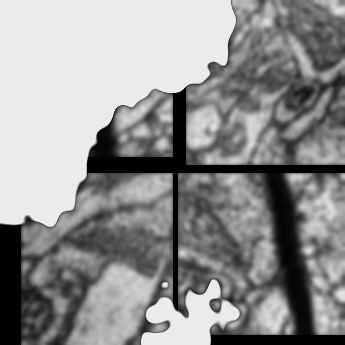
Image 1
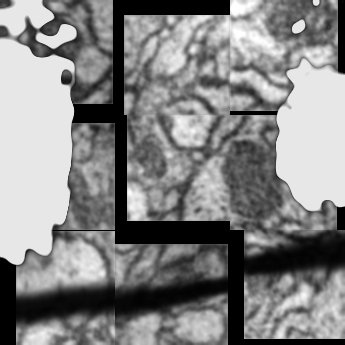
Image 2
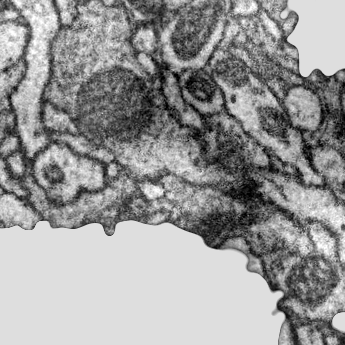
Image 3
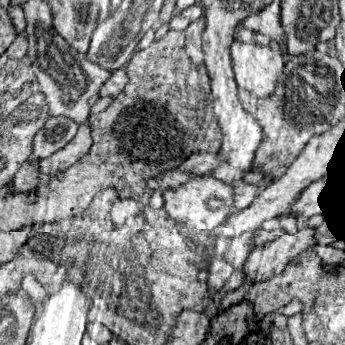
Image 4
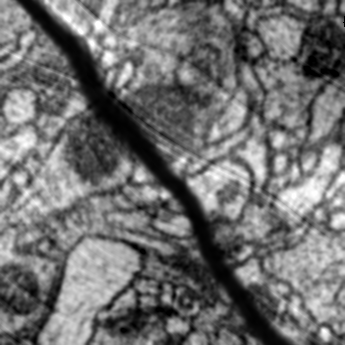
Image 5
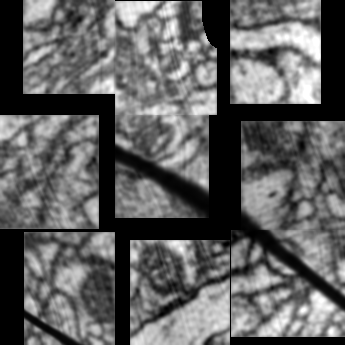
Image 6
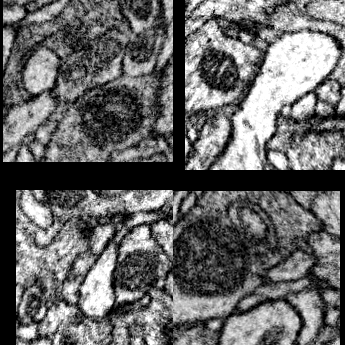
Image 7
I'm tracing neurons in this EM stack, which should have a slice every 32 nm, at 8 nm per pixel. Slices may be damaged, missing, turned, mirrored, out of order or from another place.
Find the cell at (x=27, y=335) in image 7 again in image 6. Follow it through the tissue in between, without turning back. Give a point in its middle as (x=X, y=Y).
(x=193, y=47)

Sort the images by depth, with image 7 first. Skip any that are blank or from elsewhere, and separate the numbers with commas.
7, 5, 2, 6, 3, 1, 4

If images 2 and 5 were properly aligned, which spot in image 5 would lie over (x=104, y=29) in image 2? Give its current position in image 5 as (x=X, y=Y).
(x=277, y=270)

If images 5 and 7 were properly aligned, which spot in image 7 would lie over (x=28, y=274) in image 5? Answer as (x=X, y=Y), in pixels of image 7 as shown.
(x=229, y=57)

